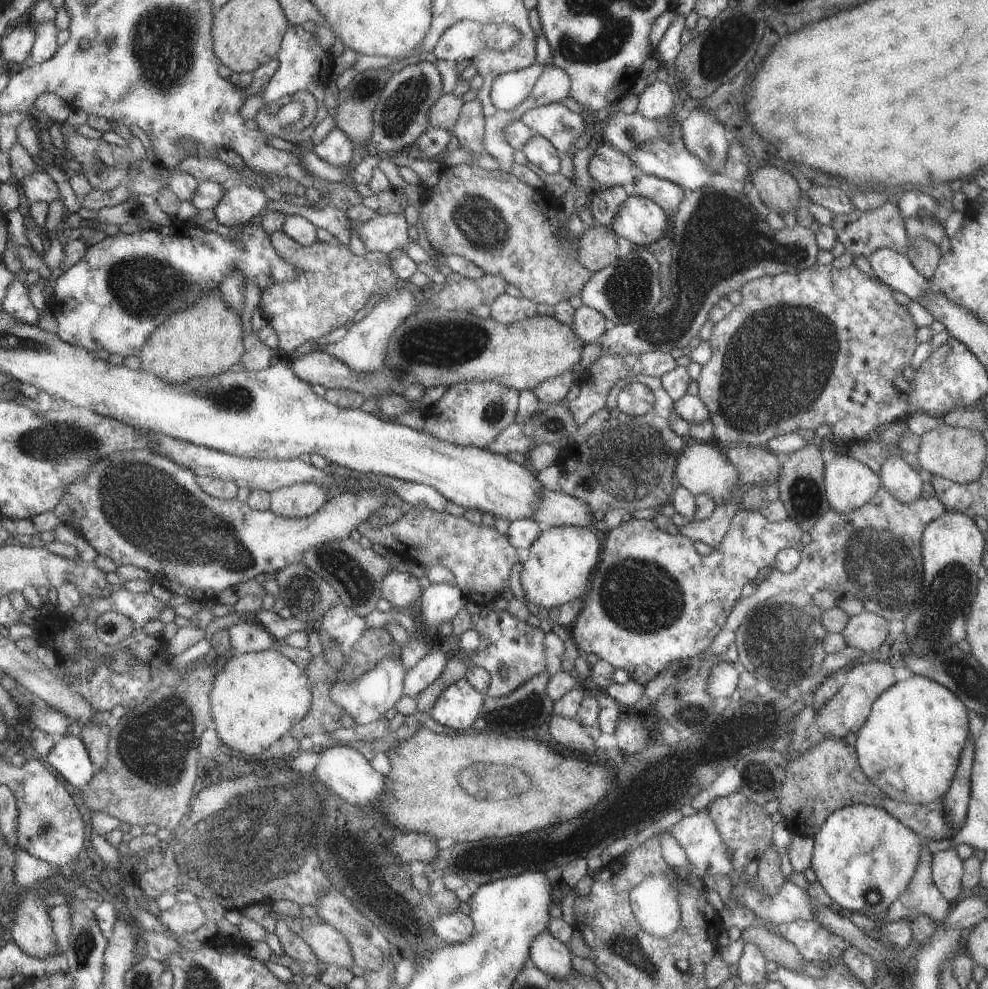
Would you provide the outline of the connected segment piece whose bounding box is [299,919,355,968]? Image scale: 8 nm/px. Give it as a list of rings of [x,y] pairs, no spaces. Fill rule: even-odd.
[[[320,920],[303,921],[301,938],[313,948],[315,956],[323,963],[341,967],[353,965],[354,958],[347,938],[331,924]]]

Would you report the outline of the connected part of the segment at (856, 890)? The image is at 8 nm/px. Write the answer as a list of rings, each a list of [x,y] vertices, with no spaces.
[[[851,804],[831,812],[813,836],[810,867],[816,882],[831,900],[832,908],[847,915],[859,913],[873,918],[886,912],[909,885],[922,850],[921,838],[877,806]]]

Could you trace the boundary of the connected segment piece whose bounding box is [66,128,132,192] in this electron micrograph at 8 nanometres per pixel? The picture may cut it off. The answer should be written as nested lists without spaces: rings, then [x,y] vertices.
[[[66,128],[66,134],[66,151],[72,153],[75,159],[80,162],[83,173],[87,176],[94,189],[110,192],[125,182],[132,166],[132,158],[128,148],[107,143],[102,139],[90,140],[83,138],[83,136],[79,136],[75,132],[75,128]]]

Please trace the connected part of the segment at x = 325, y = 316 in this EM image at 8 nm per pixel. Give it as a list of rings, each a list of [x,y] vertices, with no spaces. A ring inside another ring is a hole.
[[[283,230],[271,236],[276,252],[300,274],[297,281],[278,283],[263,291],[259,305],[278,336],[279,348],[287,353],[308,340],[327,336],[335,328],[349,327],[353,316],[367,306],[373,295],[390,295],[399,284],[391,264],[369,254],[356,256],[347,245],[339,242],[301,245]]]

